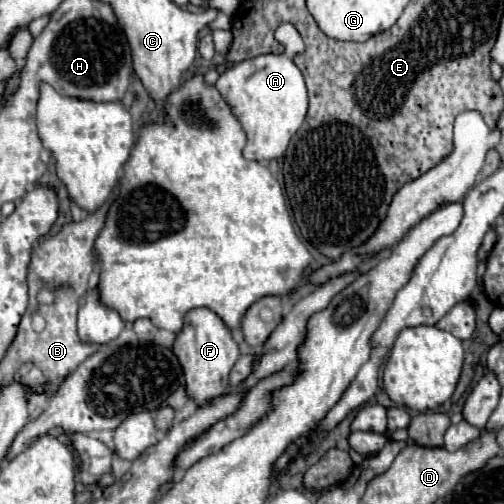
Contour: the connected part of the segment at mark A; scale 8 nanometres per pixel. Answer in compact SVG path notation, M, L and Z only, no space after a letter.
M266 53L254 59L236 63L228 67L216 81L218 91L232 105L232 111L242 123L242 129L248 135L244 147L244 157L254 161L280 159L286 153L286 147L292 135L302 125L308 111L308 95L300 69L294 61L282 53Z

